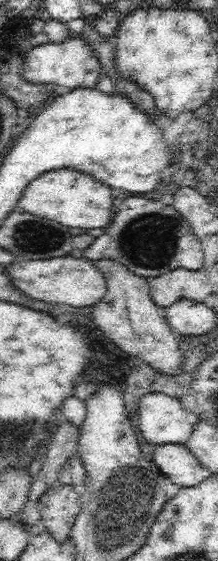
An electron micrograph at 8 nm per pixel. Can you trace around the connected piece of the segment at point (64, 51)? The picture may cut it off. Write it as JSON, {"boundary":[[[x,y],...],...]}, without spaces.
{"boundary":[[[82,35],[63,42],[47,42],[34,46],[24,56],[21,74],[30,83],[48,83],[59,91],[76,89],[76,87],[95,87],[102,69],[101,63],[88,41]]]}

